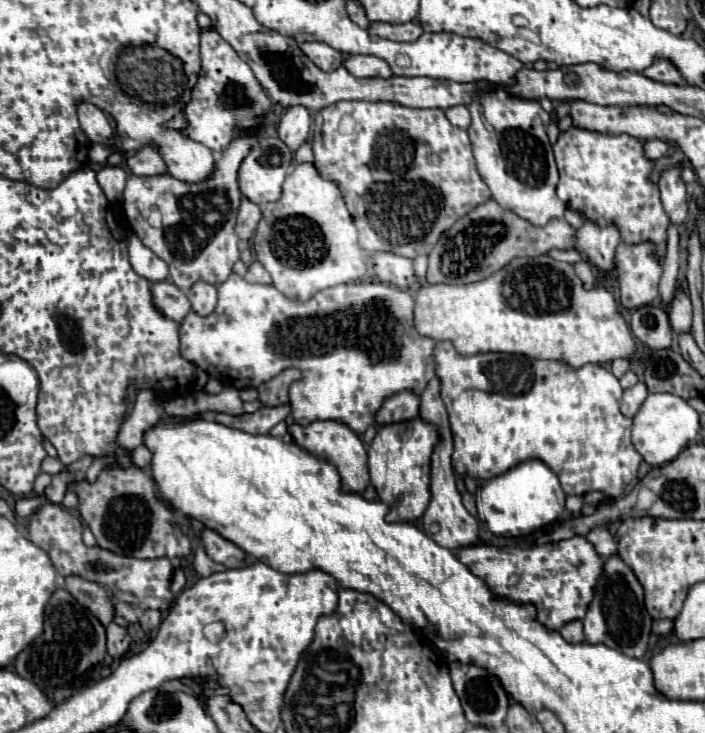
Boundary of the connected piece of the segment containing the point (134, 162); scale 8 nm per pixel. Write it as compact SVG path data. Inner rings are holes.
M154 147L140 149L134 157L126 159L126 165L128 165L128 169L134 175L158 175L158 173L166 173L164 159L160 157L160 153Z

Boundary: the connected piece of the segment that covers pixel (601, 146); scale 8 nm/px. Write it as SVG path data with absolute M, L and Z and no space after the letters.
M570 127L568 131L562 131L554 143L554 155L560 171L558 197L568 209L582 213L600 227L614 225L626 245L650 241L658 261L664 263L670 219L662 209L660 191L650 181L654 161L644 155L642 139Z

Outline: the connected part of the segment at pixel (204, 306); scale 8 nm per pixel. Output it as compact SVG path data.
M198 281L198 283L194 283L188 289L188 299L192 303L192 309L198 315L210 315L214 311L214 307L216 307L218 293L216 293L216 287L214 285L204 283L204 281Z

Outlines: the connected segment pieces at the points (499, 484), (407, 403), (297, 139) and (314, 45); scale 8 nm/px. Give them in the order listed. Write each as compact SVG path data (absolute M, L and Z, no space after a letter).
M530 459L486 481L476 491L476 509L494 535L524 537L552 525L564 511L564 499L566 495L552 469L538 459Z
M400 391L384 401L376 419L378 419L378 425L408 421L418 417L418 409L420 409L420 397L412 391Z
M294 105L282 113L278 123L278 137L292 151L296 151L310 137L310 127L312 127L310 111L302 105Z
M312 41L312 43L302 43L300 49L308 55L308 59L318 65L322 71L334 71L342 65L342 53L338 53L336 49L332 49L326 43L320 41Z

